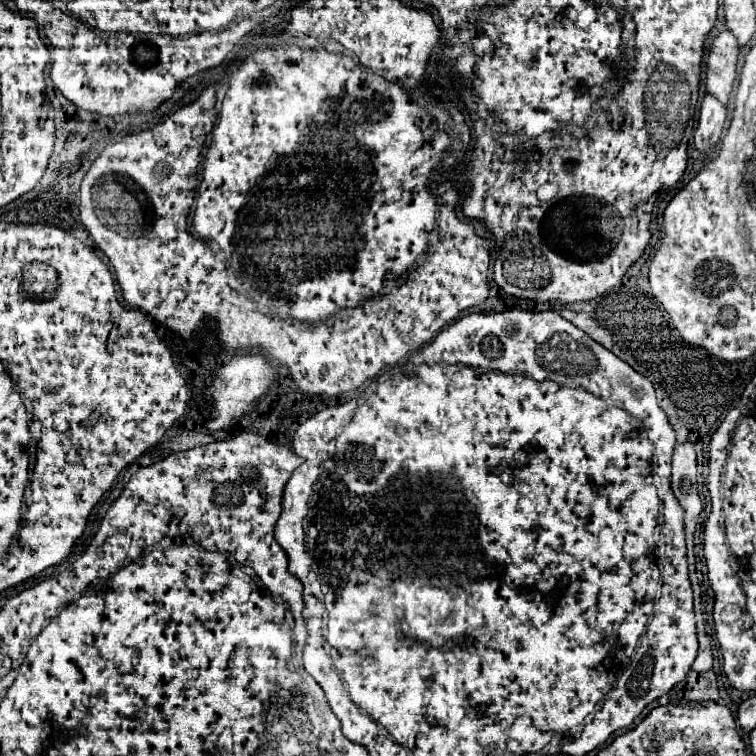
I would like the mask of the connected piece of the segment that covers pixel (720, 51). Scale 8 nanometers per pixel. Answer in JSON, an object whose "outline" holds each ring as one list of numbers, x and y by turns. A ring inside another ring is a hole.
{"outline":[[725,29,713,39,713,47,707,55,707,93,711,93,721,105,729,105,729,95,737,75,737,39]]}

